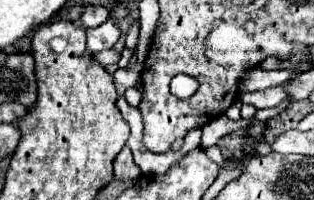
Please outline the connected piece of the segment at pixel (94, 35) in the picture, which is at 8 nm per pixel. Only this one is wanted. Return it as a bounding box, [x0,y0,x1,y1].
[86,20,120,54]

